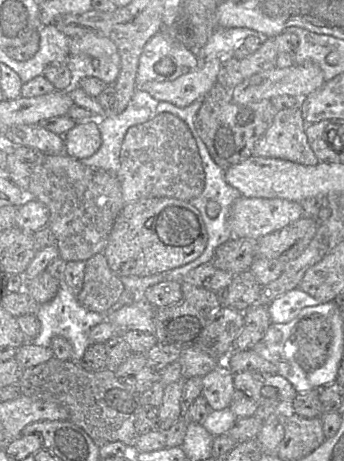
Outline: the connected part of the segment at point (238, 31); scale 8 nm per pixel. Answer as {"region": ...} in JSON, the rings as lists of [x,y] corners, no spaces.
{"region":[[[218,28],[203,47],[192,52],[200,58],[200,63],[210,58],[230,57],[248,36],[256,36],[262,43],[268,39],[265,34],[249,28]]]}

